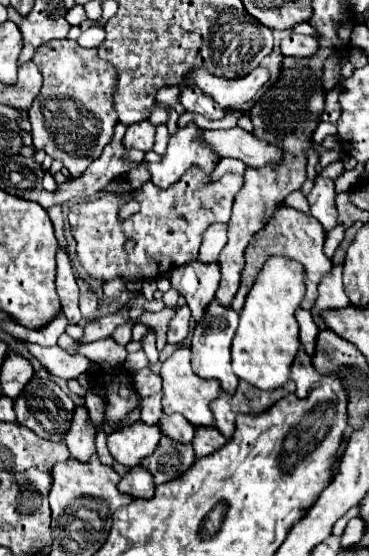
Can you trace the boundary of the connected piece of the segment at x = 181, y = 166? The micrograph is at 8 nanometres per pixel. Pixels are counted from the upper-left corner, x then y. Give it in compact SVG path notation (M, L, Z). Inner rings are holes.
M194 121L170 137L162 163L154 163L154 151L144 157L144 165L150 169L154 185L160 189L170 189L190 167L212 173L218 161L220 157L216 157L214 149L202 139L202 129Z

